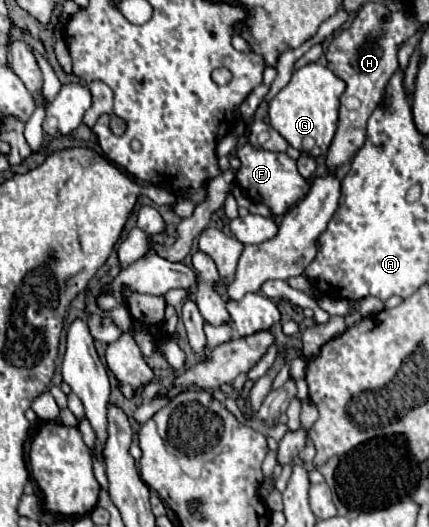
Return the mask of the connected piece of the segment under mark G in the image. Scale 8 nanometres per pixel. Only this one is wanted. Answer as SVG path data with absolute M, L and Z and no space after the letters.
M308 63L294 71L290 83L270 101L270 125L294 147L312 157L324 155L334 139L338 127L338 105L346 85L328 67Z

